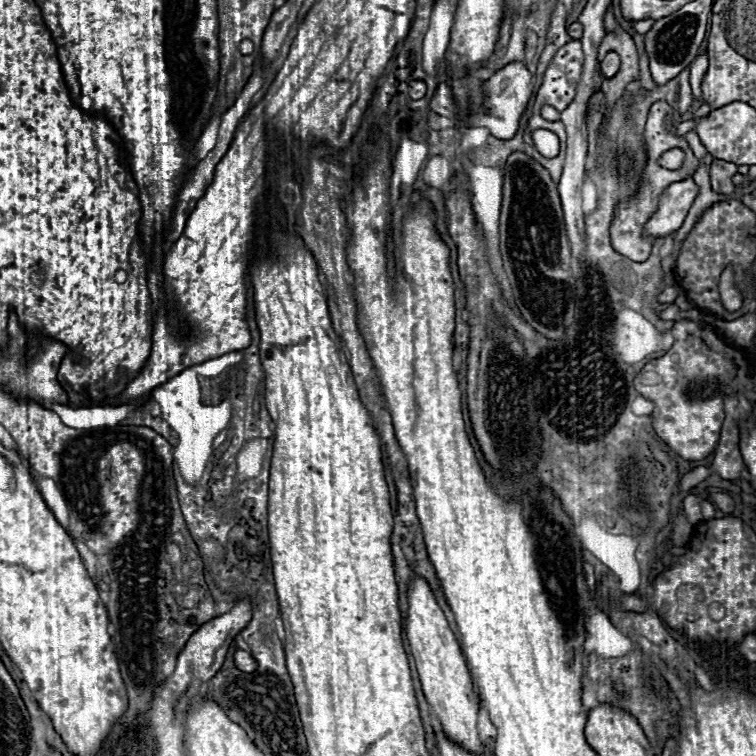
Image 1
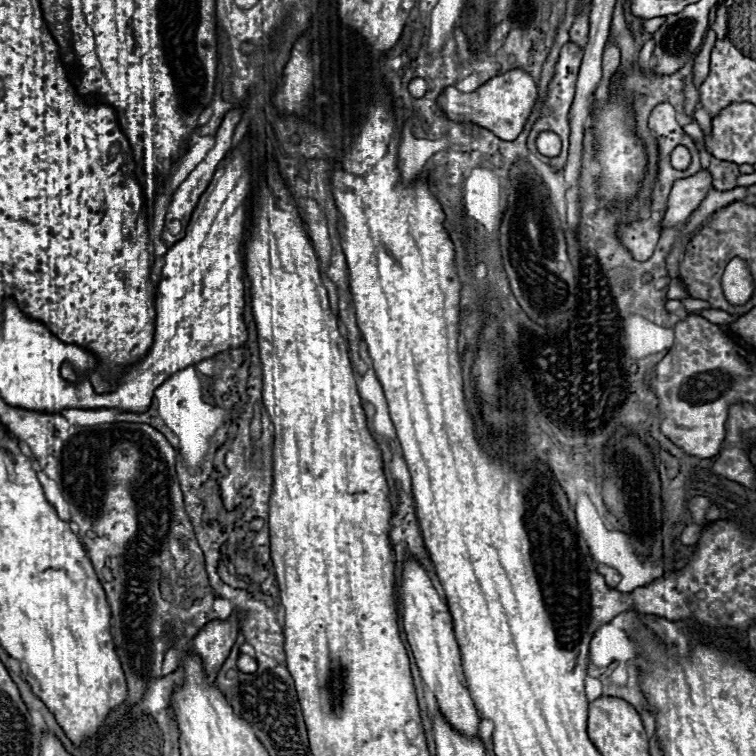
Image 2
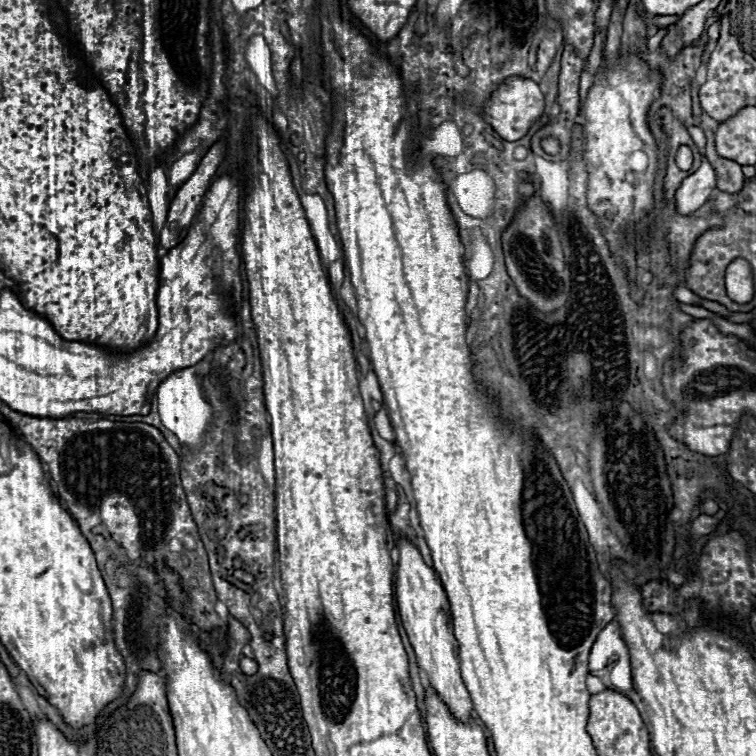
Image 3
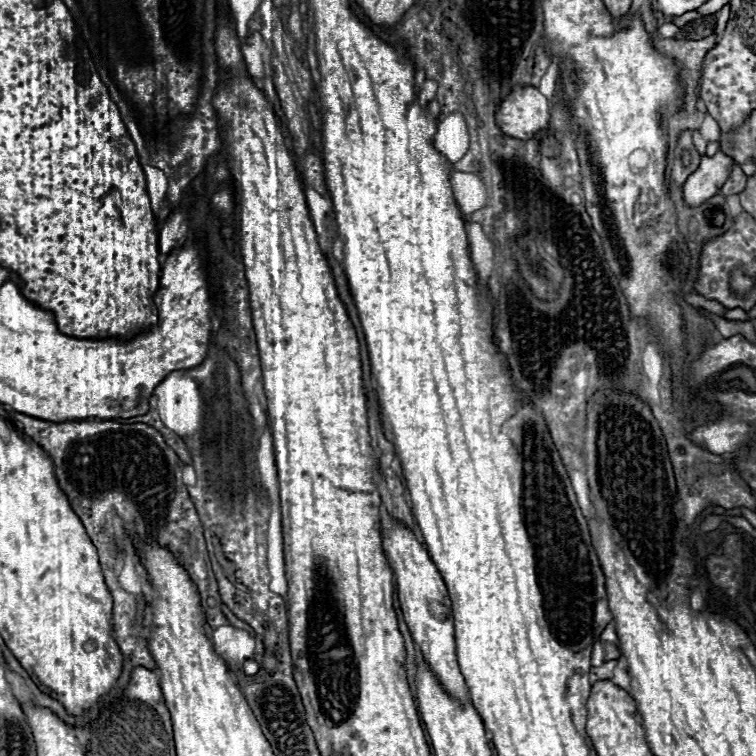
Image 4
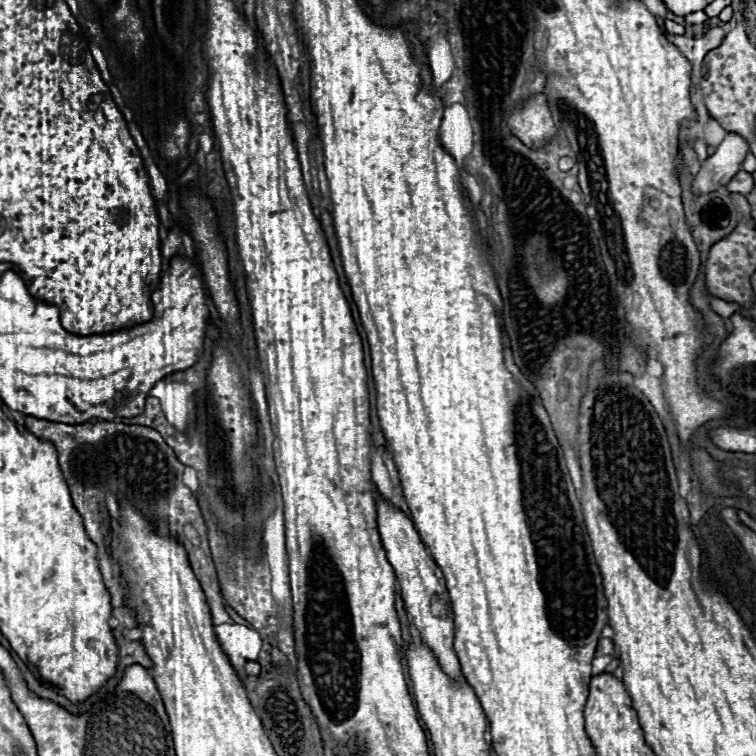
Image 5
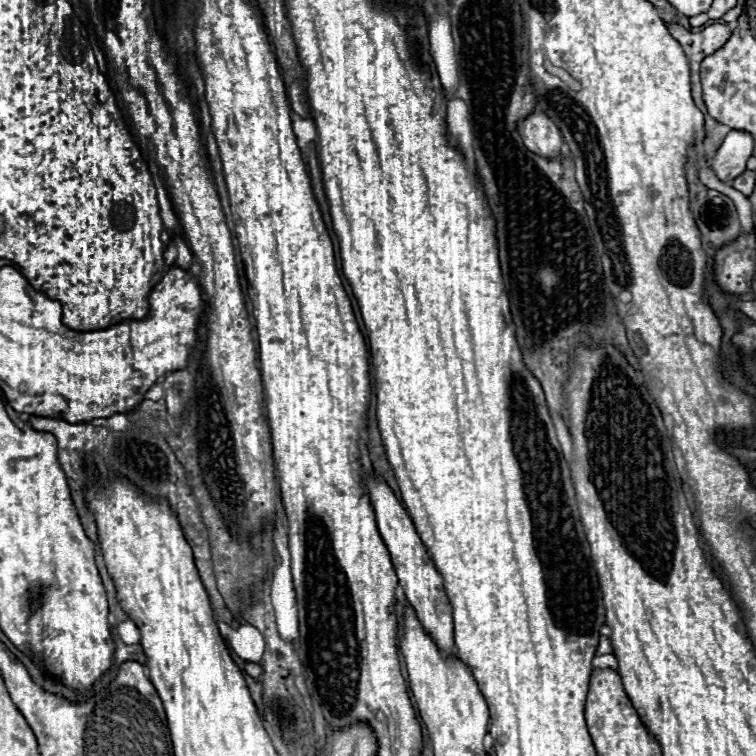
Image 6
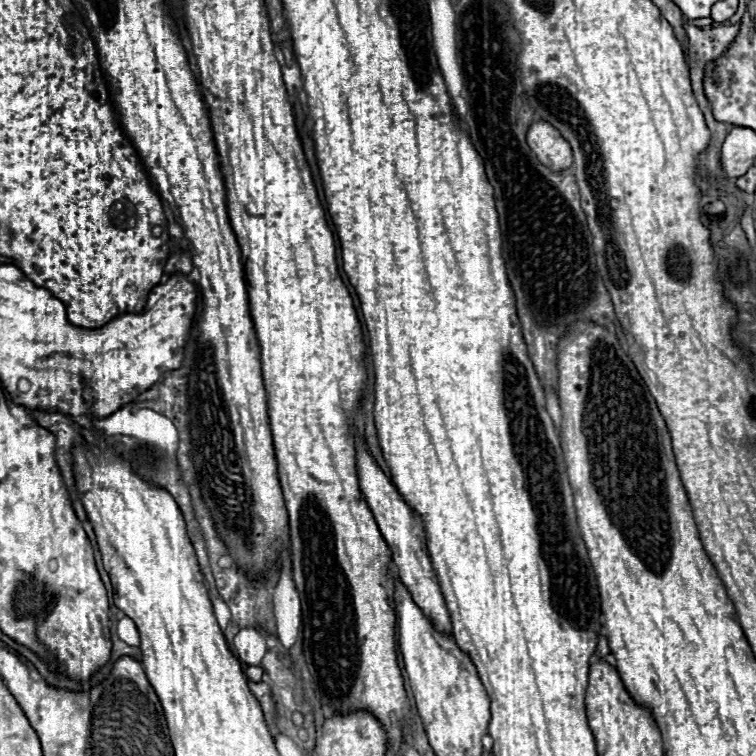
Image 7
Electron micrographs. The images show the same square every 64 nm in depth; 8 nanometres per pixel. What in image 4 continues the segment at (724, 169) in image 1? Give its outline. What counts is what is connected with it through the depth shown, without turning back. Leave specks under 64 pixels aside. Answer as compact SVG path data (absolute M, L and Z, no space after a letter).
M734 166L732 168L732 174L728 176L726 184L720 188L722 194L730 196L730 194L740 194L744 188L746 188L746 182L748 182L748 176L742 172L740 166Z

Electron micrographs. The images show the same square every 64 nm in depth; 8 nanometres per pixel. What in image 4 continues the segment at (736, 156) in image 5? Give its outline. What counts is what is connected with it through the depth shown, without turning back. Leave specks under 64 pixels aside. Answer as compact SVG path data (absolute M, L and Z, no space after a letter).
M718 150L712 158L704 156L698 170L688 176L684 184L684 200L688 206L698 206L718 192L728 180L736 160L724 150Z

